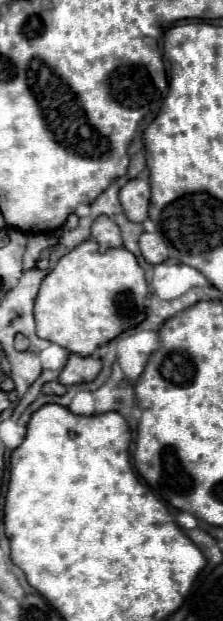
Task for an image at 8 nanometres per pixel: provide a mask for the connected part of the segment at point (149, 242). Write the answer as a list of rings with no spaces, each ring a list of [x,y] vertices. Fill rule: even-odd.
[[[144,232],[140,236],[140,252],[148,264],[162,264],[168,260],[168,248],[162,236],[158,236],[158,232],[154,234]]]

